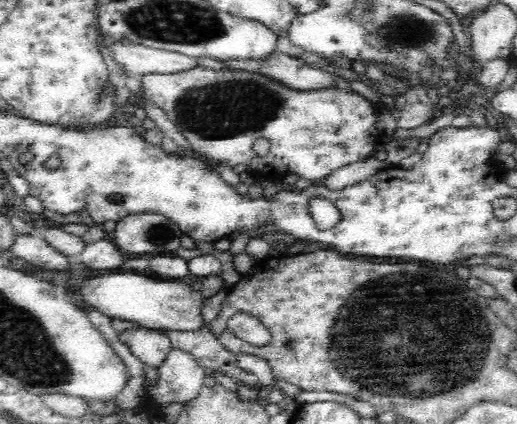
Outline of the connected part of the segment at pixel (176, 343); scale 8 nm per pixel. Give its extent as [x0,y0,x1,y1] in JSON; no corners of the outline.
[161,328,260,386]

